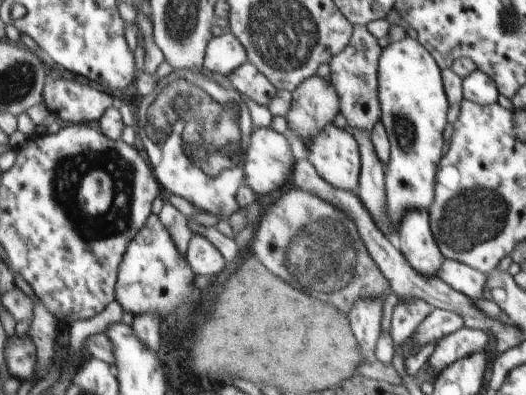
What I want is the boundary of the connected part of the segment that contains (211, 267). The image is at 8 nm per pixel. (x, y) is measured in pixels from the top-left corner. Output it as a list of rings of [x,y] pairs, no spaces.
[[[201,235],[191,237],[185,259],[187,259],[187,265],[191,265],[191,271],[195,275],[220,275],[227,262],[215,249],[215,245],[209,243]]]

